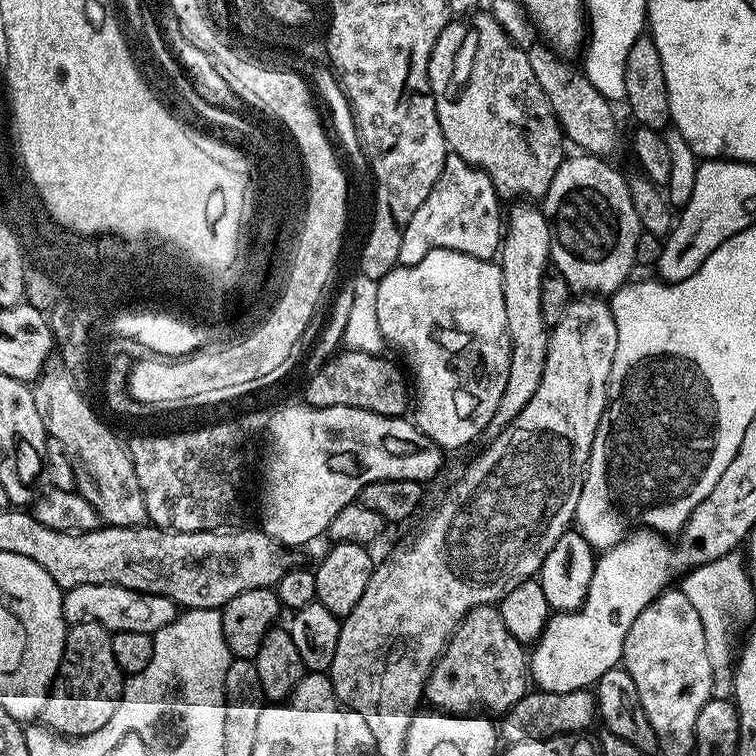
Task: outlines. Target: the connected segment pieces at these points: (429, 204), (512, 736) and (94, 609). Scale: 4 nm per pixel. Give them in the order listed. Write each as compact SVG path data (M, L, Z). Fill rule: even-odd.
M449 154L444 163L438 182L434 182L434 190L426 194L426 202L414 210L414 218L406 226L402 234L402 250L400 264L417 264L435 248L454 250L462 254L470 254L479 260L492 260L502 247L502 201L494 190L492 180L480 168L468 164L462 158Z
M579 688L569 692L541 692L530 690L514 706L510 706L498 720L498 736L505 745L517 744L523 740L548 740L552 736L571 736L573 734L584 734L589 730L592 723L597 723L598 709L596 697L591 691Z
M113 584L74 586L64 592L64 619L69 625L93 620L111 633L138 630L154 634L162 626L175 620L177 615L178 606L170 598L149 592L135 592Z

